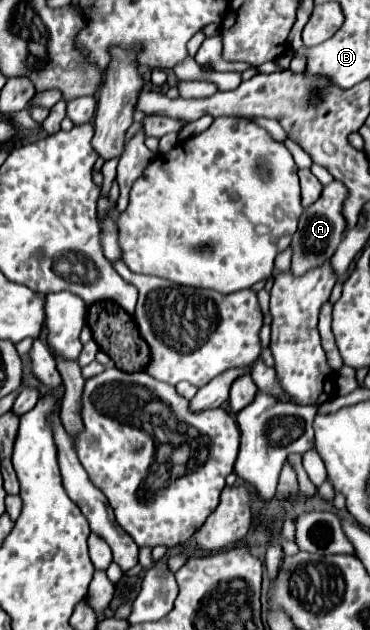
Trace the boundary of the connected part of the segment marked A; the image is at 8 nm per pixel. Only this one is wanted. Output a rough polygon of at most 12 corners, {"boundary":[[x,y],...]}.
{"boundary":[[333,180],[299,218],[289,272],[303,276],[341,244],[347,186]]}

